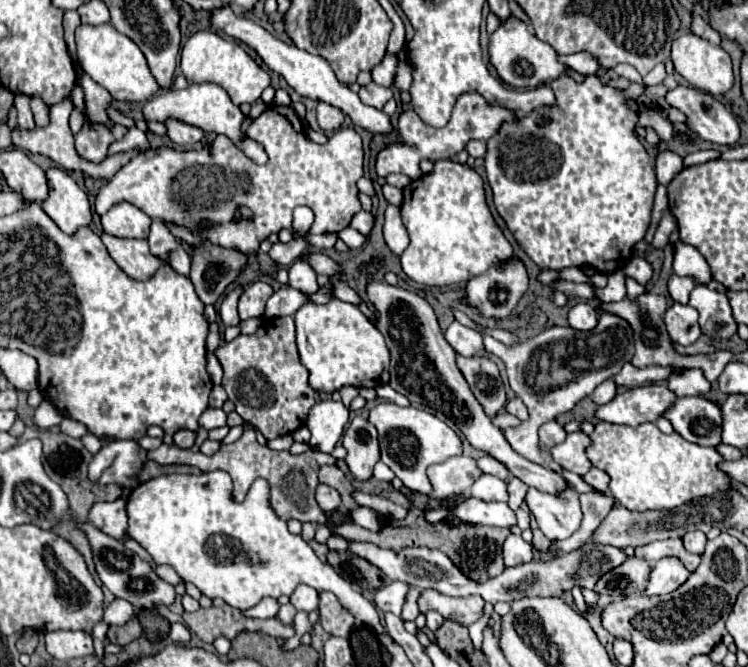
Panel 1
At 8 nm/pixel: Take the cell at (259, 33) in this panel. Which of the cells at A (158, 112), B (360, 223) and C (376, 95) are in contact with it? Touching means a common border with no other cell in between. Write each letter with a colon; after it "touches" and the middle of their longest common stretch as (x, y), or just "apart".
A: apart
B: apart
C: touches (368, 105)

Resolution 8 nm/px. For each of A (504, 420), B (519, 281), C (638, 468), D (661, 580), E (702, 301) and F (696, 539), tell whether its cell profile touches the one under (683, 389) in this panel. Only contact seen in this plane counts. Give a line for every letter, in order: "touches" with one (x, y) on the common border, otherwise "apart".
A: apart
B: apart
C: apart
D: apart
E: apart
F: apart

